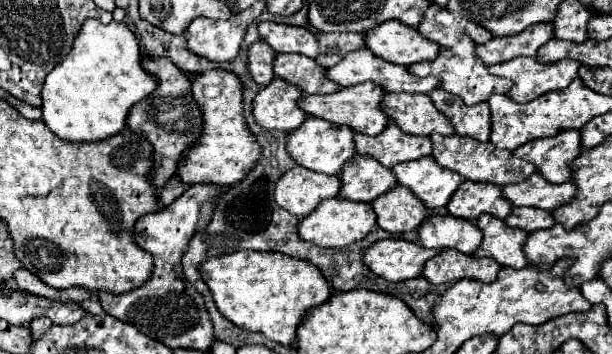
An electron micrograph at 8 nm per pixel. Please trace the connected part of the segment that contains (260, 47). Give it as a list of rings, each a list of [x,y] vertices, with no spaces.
[[[259,41],[255,45],[249,47],[247,51],[249,55],[249,71],[253,75],[253,79],[265,87],[267,83],[271,83],[275,79],[275,71],[273,71],[273,59],[275,59],[275,51],[271,51],[271,47],[265,41]]]

